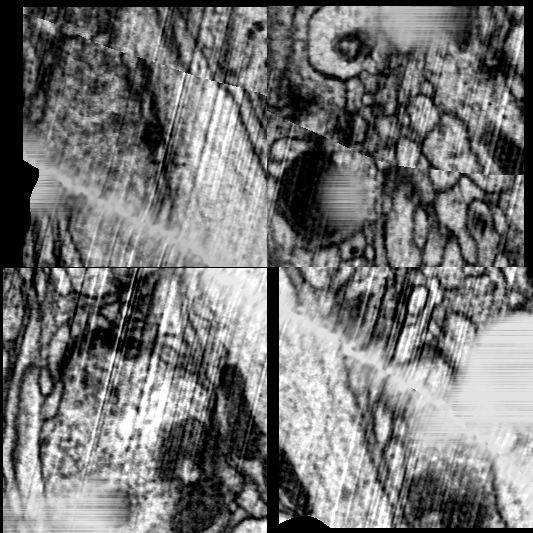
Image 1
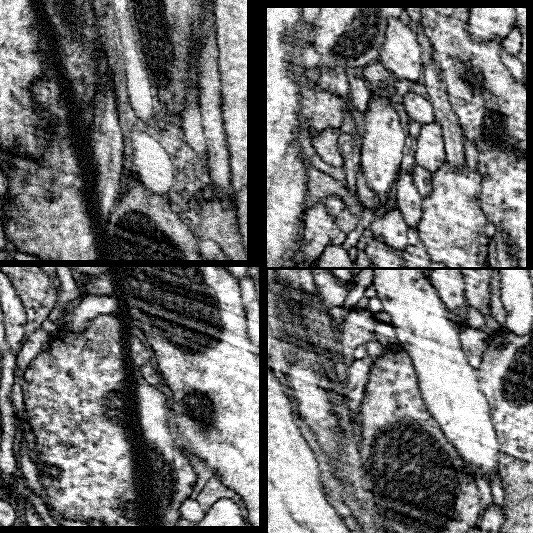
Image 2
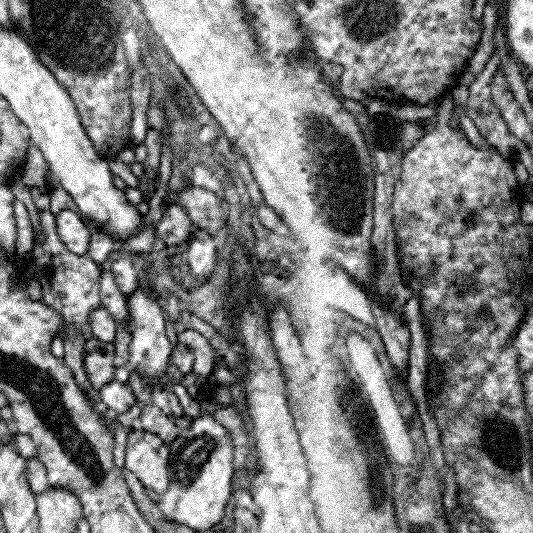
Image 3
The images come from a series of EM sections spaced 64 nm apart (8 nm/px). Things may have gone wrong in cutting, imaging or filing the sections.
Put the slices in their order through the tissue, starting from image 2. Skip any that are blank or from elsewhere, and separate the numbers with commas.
2, 3, 1

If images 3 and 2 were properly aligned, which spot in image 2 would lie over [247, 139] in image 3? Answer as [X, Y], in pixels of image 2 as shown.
[243, 334]

